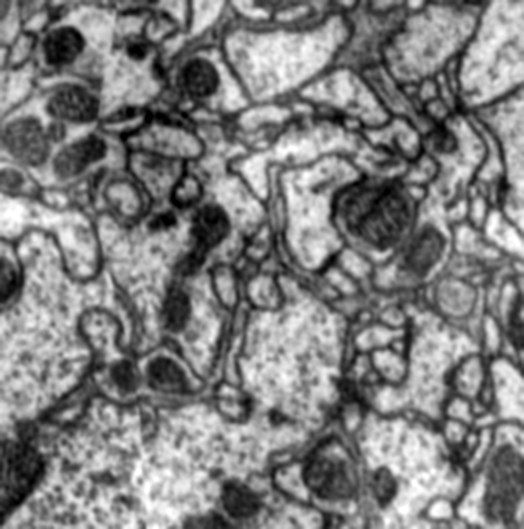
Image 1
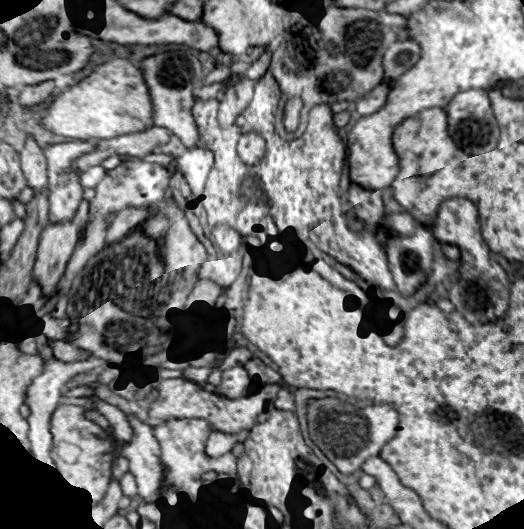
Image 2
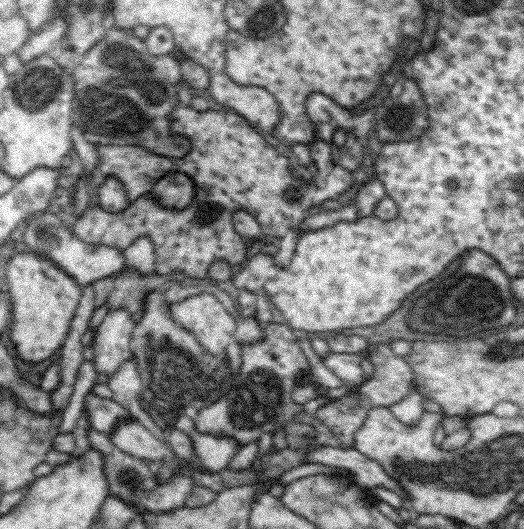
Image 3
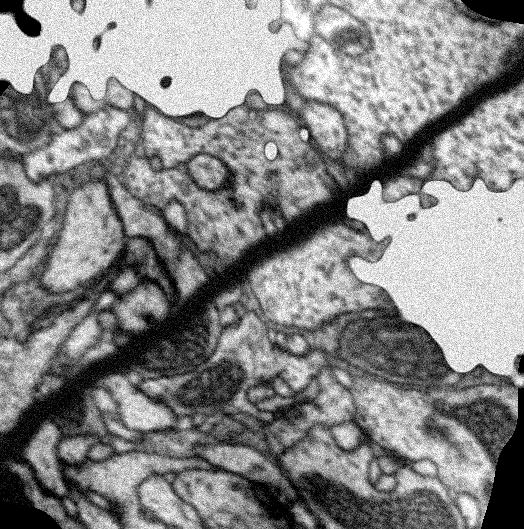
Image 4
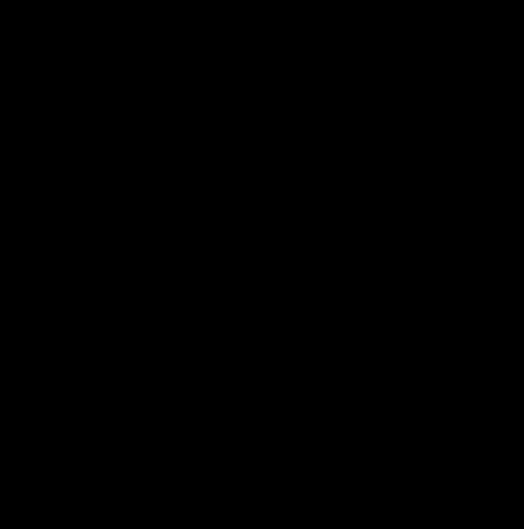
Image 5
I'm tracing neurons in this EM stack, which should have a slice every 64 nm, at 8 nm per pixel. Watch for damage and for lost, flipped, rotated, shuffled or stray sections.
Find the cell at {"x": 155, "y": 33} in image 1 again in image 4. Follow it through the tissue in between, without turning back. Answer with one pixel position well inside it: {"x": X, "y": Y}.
{"x": 66, "y": 112}

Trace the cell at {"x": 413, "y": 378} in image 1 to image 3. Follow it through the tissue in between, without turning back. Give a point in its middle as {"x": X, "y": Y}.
{"x": 344, "y": 416}

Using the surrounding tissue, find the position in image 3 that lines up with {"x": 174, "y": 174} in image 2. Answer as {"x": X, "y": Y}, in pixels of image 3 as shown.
{"x": 128, "y": 294}

